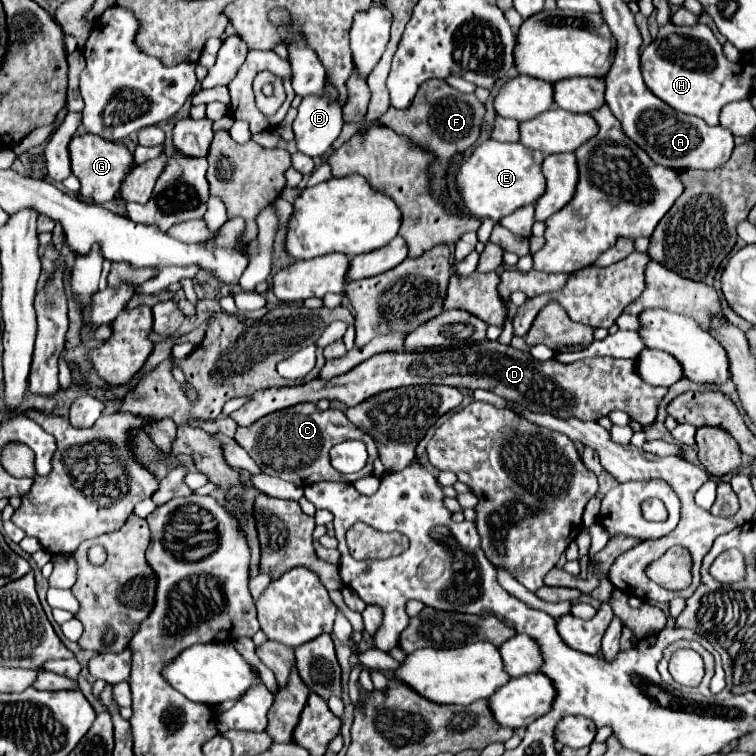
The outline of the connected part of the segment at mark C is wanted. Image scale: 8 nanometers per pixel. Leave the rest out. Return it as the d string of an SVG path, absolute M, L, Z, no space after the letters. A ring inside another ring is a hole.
M303 402L285 410L277 410L275 414L267 414L267 418L259 418L255 424L247 428L237 428L235 440L247 450L247 454L255 460L261 472L283 478L301 488L321 482L321 480L355 482L359 476L373 474L373 460L377 458L377 446L373 438L365 434L363 430L359 430L355 424L351 424L341 410L329 408L321 412L311 402ZM343 440L363 440L371 456L371 468L363 468L363 472L357 472L351 476L343 476L335 472L335 468L331 468L331 462L329 462L329 450L333 448L333 444L339 444Z

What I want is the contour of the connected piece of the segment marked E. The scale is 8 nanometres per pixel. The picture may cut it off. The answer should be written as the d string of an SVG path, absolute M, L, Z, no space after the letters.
M487 140L479 144L469 158L457 166L455 190L463 200L463 206L473 216L487 216L501 220L513 210L533 204L545 190L545 178L541 174L543 154L523 148L521 142L495 142Z

